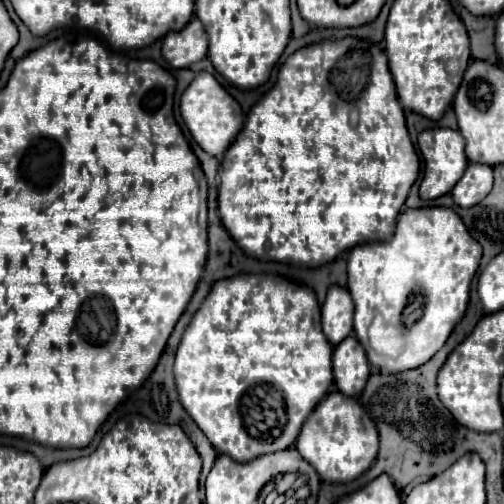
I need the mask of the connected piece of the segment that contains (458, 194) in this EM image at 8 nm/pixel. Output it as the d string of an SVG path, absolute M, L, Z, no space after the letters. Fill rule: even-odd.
M469 164L463 178L451 190L451 196L455 204L463 208L471 208L479 204L491 192L491 188L493 188L493 168Z

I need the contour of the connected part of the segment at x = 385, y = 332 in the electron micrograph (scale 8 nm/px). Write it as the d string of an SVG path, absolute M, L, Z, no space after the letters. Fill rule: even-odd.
M441 206L405 210L397 220L397 230L391 240L367 242L351 250L347 260L347 288L355 302L355 334L367 350L371 366L379 369L382 374L397 374L415 366L423 366L423 362L427 362L435 352L443 348L455 324L465 314L469 302L469 286L479 268L481 254L483 248L479 242L475 242L475 238L471 238L471 234L467 234L463 220L451 208ZM413 292L421 292L425 296L425 312L409 328L402 323L402 313L409 294Z

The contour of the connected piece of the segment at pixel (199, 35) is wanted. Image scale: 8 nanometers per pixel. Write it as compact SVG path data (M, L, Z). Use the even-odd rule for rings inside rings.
M193 16L183 30L167 34L163 38L161 54L173 68L187 68L193 62L203 60L207 56L207 34L203 24Z

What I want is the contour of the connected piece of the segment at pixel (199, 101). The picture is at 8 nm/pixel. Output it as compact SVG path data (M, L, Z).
M199 72L181 96L181 116L195 142L211 156L223 156L243 126L243 112L239 102L209 74Z

